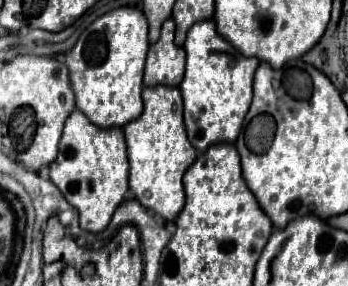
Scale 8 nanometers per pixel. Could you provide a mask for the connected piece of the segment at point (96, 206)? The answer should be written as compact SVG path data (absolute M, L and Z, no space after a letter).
M79 109L67 117L59 155L49 165L51 181L61 189L65 199L79 211L79 223L85 231L103 231L129 189L129 161L125 135L121 127L97 127Z

